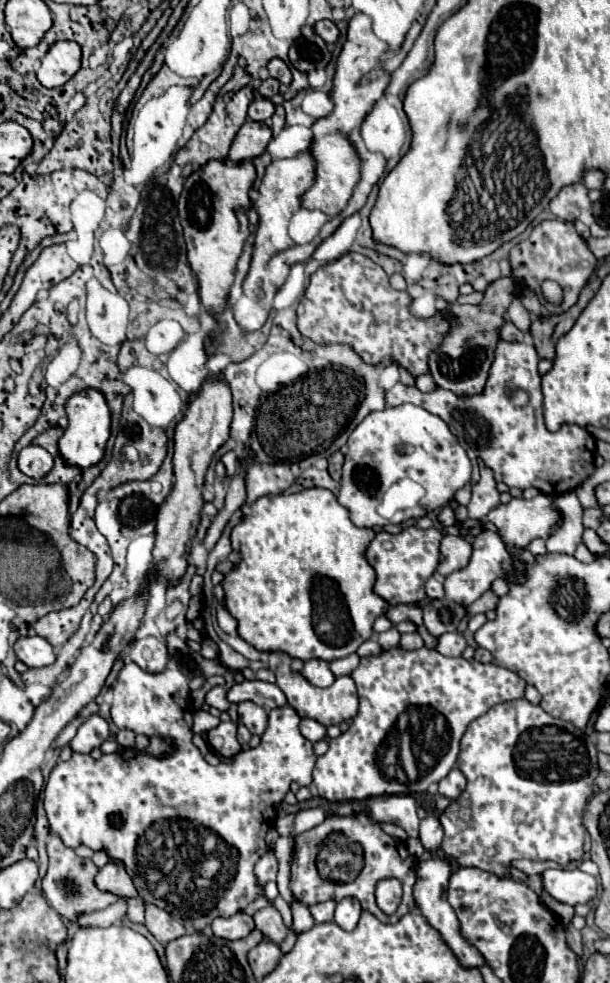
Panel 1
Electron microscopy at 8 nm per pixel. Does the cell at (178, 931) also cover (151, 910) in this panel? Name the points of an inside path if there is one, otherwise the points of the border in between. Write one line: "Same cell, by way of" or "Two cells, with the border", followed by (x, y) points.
Same cell, by way of (159, 929)

